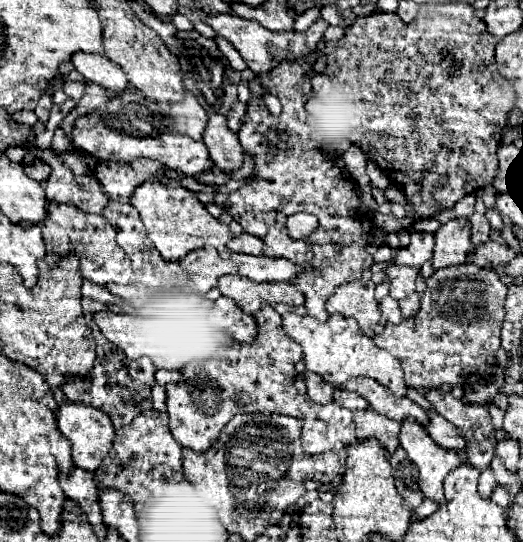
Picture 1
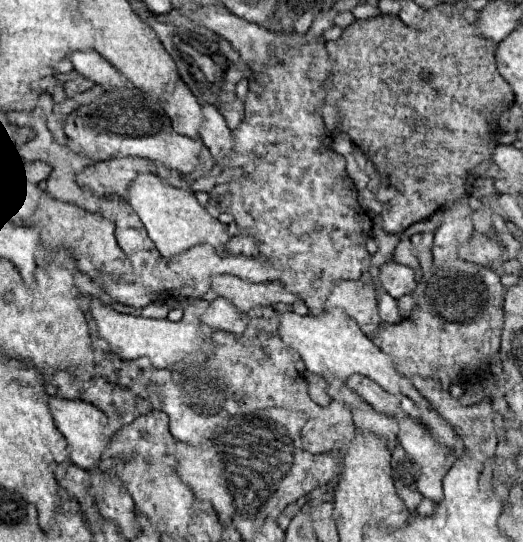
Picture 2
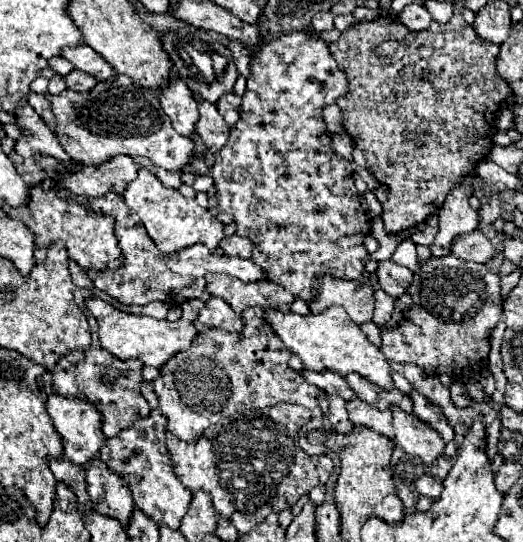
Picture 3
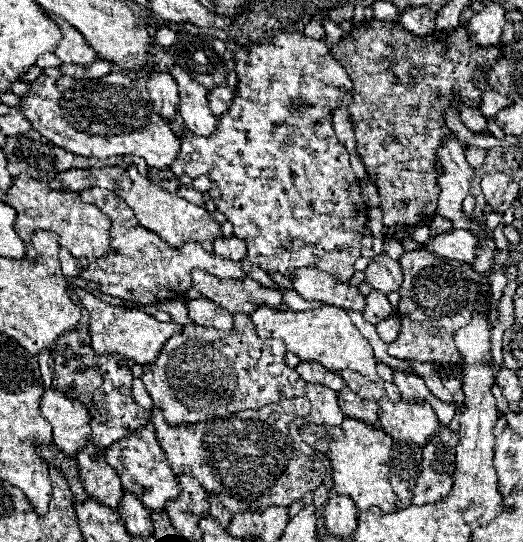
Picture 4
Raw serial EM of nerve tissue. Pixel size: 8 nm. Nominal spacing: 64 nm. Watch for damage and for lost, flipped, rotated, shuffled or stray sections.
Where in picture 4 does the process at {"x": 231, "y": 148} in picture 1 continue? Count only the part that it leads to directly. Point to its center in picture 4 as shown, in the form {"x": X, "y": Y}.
{"x": 194, "y": 108}

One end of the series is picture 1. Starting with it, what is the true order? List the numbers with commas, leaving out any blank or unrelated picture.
1, 2, 3, 4

